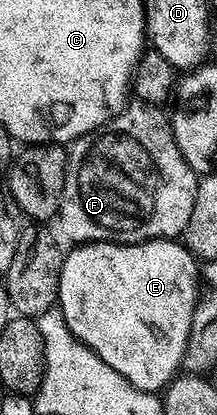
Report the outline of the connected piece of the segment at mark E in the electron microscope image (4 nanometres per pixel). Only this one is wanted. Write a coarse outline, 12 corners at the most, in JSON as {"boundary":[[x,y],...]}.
{"boundary":[[182,241],[66,251],[57,309],[137,388],[185,362],[201,294]]}

